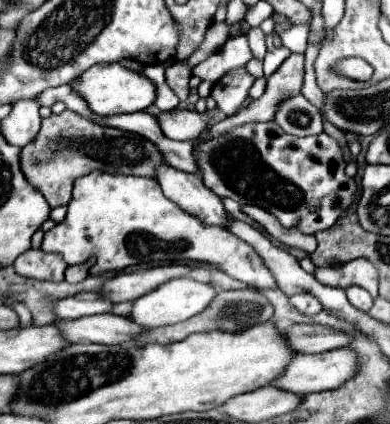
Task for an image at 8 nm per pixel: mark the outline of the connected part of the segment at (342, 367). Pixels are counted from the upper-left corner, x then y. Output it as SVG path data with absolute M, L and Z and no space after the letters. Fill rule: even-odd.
M343 347L343 349L319 353L319 355L295 355L287 371L279 379L275 379L273 385L279 389L299 391L301 395L307 395L315 391L327 391L327 389L341 387L343 383L347 383L347 379L351 379L351 375L357 375L357 373L359 373L359 359L355 359L355 351L351 351L349 347Z

